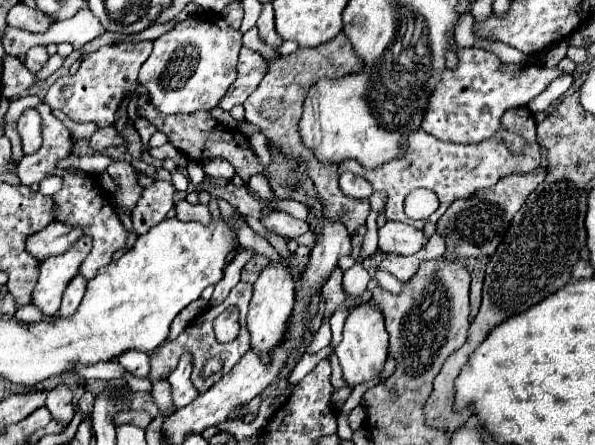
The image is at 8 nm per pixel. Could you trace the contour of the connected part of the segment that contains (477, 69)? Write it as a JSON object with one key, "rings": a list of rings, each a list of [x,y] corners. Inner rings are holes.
{"rings":[[[476,47],[458,49],[456,55],[456,69],[444,69],[438,87],[434,87],[426,103],[422,129],[442,141],[452,143],[480,143],[484,139],[490,139],[492,135],[500,135],[514,153],[522,151],[522,139],[514,133],[510,135],[508,131],[504,131],[500,117],[506,109],[524,107],[532,97],[540,95],[552,79],[562,75],[562,71],[558,67],[548,69],[538,65],[502,63],[494,53]]]}

